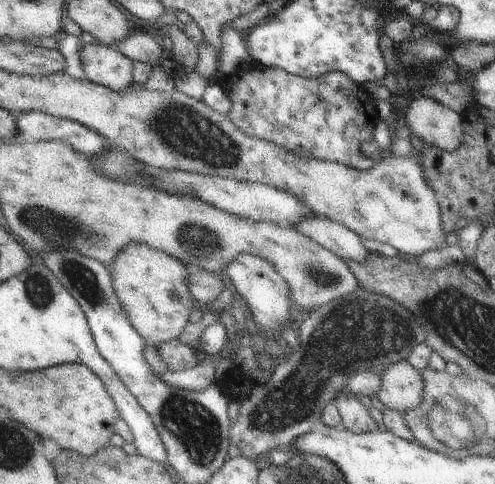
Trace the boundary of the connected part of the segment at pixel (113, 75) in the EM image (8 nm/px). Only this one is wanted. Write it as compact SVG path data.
M100 42L85 44L79 50L85 81L107 86L113 91L122 92L133 84L132 60Z

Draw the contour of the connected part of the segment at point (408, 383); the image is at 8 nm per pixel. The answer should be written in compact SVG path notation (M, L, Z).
M408 360L392 364L378 373L382 384L376 396L386 408L404 413L422 402L422 375Z

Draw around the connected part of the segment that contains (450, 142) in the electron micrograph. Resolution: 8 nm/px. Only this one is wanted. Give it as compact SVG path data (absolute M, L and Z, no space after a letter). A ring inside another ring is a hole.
M420 97L409 106L405 117L408 130L432 147L452 152L463 139L461 113L432 98Z

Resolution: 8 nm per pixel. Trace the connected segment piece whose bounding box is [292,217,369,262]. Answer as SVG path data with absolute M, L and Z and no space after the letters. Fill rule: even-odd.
M313 217L300 220L298 224L292 224L292 228L312 238L318 246L331 250L340 258L362 262L368 256L369 251L363 244L364 238L338 222Z

